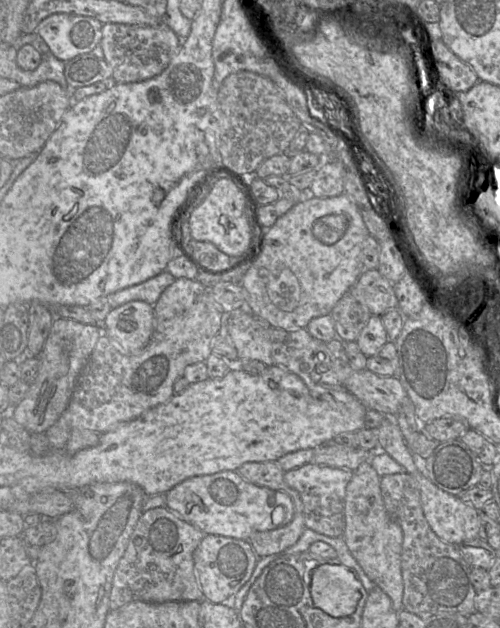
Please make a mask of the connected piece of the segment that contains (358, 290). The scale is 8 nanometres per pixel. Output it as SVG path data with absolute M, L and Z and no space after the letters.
M378 269L364 270L350 289L350 293L371 315L381 317L387 311L398 308L394 284L383 277Z

